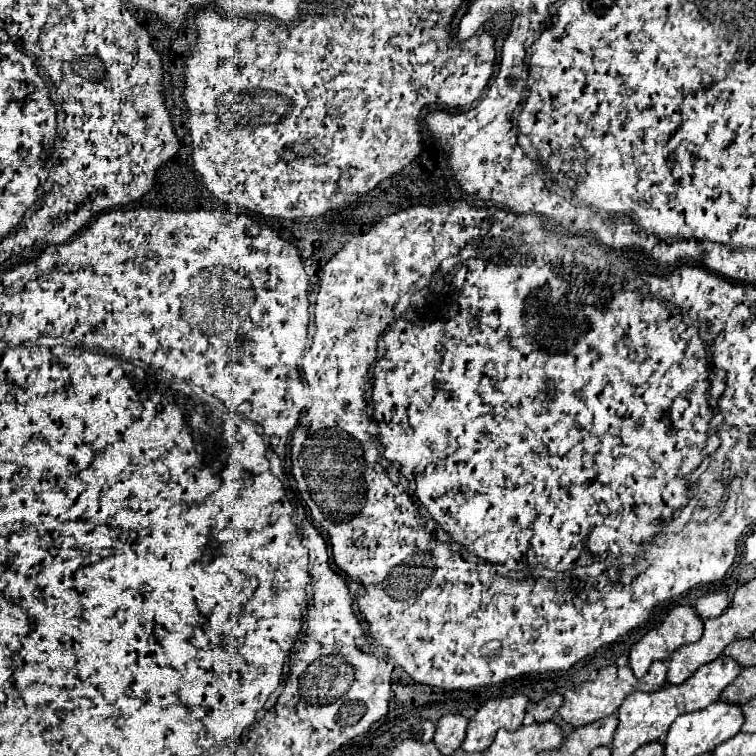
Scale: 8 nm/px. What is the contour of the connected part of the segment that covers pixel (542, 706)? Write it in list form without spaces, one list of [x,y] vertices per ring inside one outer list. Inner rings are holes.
[[[555,693],[555,695],[549,695],[545,699],[541,699],[535,709],[533,709],[533,717],[537,723],[541,721],[551,721],[551,717],[557,713],[557,709],[563,705],[563,695],[561,693]]]

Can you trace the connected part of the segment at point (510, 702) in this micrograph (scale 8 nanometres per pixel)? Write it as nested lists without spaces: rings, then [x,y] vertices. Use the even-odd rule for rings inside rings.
[[[511,695],[503,699],[489,699],[469,721],[467,737],[461,745],[465,751],[485,751],[493,739],[497,729],[505,727],[507,731],[517,731],[523,725],[523,717],[527,711],[527,695]]]

